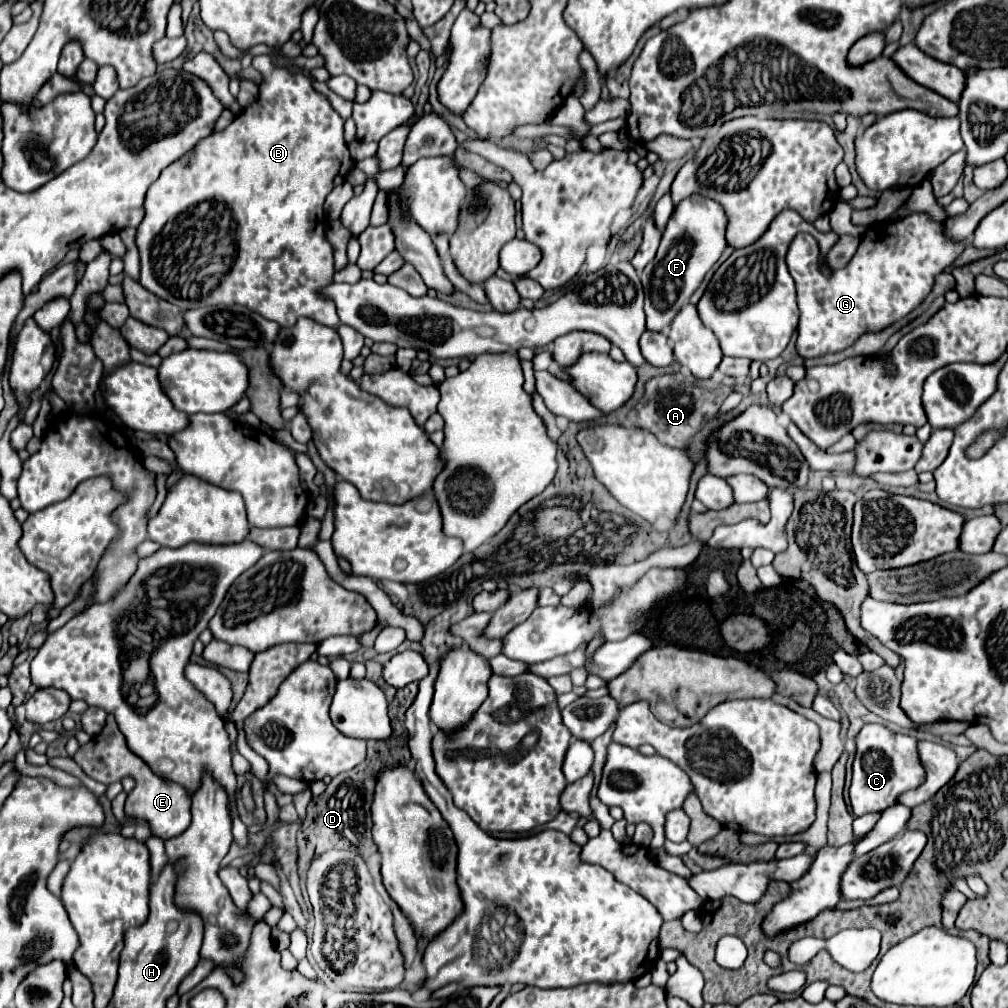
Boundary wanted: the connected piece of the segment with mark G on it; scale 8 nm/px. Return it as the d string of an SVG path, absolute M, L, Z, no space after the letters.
M911 214L897 222L881 222L871 226L861 244L845 268L831 270L831 276L821 272L821 264L825 258L819 252L819 244L811 234L799 234L789 246L787 252L787 266L797 284L797 304L801 310L799 318L799 338L797 338L797 352L803 358L823 356L827 352L839 352L851 346L863 332L879 332L889 324L897 322L899 318L907 316L913 308L921 304L921 300L931 292L935 276L943 272L945 266L953 264L953 260L963 252L965 242L951 242L945 236L943 222L931 222L927 214Z

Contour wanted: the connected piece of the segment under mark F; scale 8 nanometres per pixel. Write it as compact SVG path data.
M695 194L689 196L687 200L681 200L675 206L671 220L663 230L657 256L651 264L643 268L641 274L641 282L645 288L645 316L649 330L653 332L667 330L675 314L689 302L691 294L699 288L705 274L711 270L711 266L719 260L723 250L727 248L725 228L727 228L727 214L723 212L723 206L715 200Z

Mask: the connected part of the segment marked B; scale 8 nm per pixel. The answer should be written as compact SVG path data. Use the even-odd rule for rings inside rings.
M255 56L253 58L253 68L261 72L261 84L259 84L259 98L247 106L223 132L211 134L205 140L201 140L193 154L181 158L179 162L167 166L161 176L149 186L147 198L145 198L145 218L137 228L135 244L141 256L141 276L139 282L143 288L153 292L155 296L175 304L181 310L189 308L199 308L199 306L209 306L209 304L241 304L247 306L249 310L261 314L267 320L277 322L281 328L287 328L295 324L301 316L307 316L319 324L327 324L335 328L339 324L339 318L335 316L335 306L329 300L323 300L317 290L329 286L333 282L333 248L327 242L325 230L325 198L329 192L342 184L346 180L347 174L353 168L353 160L349 154L349 148L343 140L343 118L327 104L325 96L319 96L319 92L313 90L313 80L301 70L277 70L269 56Z

